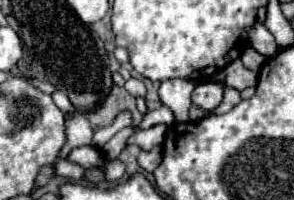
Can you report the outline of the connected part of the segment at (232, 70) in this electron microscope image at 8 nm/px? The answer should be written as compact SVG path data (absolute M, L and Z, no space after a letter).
M240 58L230 62L230 66L226 66L224 70L226 70L226 86L236 88L238 92L242 92L248 86L256 86L258 82L258 74L248 70Z

